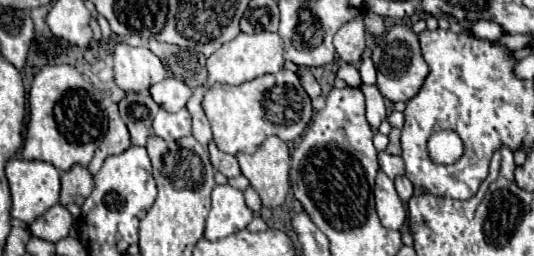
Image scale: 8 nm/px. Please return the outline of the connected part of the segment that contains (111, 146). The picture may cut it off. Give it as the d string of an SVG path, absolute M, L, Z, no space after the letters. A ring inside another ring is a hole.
M110 105L106 111L108 111L108 133L106 133L104 141L98 145L98 149L94 153L94 159L88 165L90 173L98 173L106 157L120 155L122 151L126 151L132 145L128 129L118 115L118 105Z

